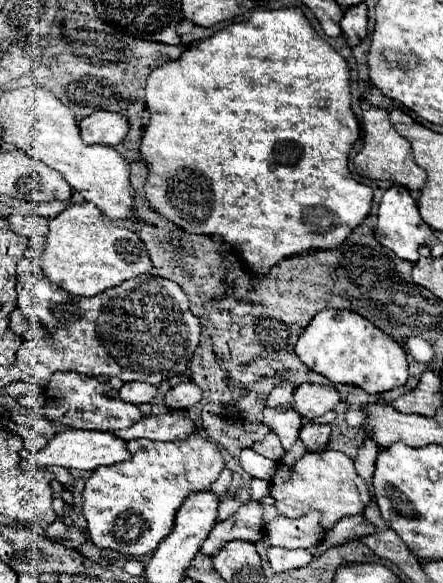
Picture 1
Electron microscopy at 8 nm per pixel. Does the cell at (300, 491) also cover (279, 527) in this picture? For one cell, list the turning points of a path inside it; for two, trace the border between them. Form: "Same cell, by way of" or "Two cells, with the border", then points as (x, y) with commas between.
Two cells, with the border (279, 515), (286, 518), (301, 518), (302, 516), (305, 516), (307, 513), (318, 511), (321, 514), (321, 527), (325, 530)

